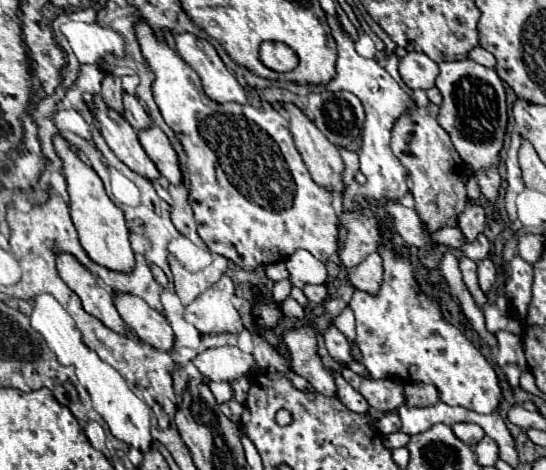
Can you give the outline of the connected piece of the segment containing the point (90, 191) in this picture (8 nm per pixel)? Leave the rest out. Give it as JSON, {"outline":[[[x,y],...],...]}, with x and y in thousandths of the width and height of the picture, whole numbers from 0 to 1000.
{"outline":[[[101,285],[97,311],[101,311],[104,332],[115,345],[115,374],[119,374],[123,413],[126,413],[126,455],[141,485],[148,523],[156,528],[156,536],[163,540],[170,557],[211,579],[240,579],[247,566],[247,545],[236,519],[236,489],[229,481],[225,447],[203,430],[178,366],[141,332],[141,323],[130,315],[130,306],[115,289]]]}

